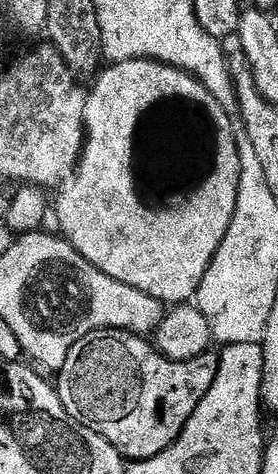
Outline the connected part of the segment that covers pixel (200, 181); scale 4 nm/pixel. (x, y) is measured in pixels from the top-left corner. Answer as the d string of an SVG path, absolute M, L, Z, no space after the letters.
M137 59L128 63L109 65L100 70L96 87L87 95L88 108L84 112L84 126L96 126L96 130L88 130L84 143L84 152L80 156L80 165L70 184L63 187L64 193L64 230L68 241L76 246L90 264L96 266L107 276L132 285L136 289L156 298L163 304L188 304L196 297L200 281L217 257L220 244L228 227L234 221L233 199L216 198L216 194L224 194L241 185L240 178L232 174L240 166L240 150L236 147L236 134L232 131L232 118L228 110L219 102L221 100L192 74L179 70L177 66L165 66L162 62Z

